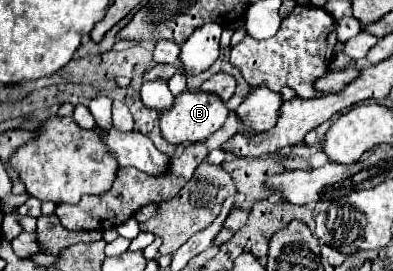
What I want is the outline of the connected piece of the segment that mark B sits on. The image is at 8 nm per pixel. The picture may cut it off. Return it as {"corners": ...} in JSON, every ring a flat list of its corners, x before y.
{"corners":[[185,91,179,97,175,97,175,103,169,111,161,113,161,137,171,143,171,145,183,145,183,143,201,143,205,141,211,133,215,133,227,119,229,111,225,103,211,95,211,93,201,93,201,91]]}

